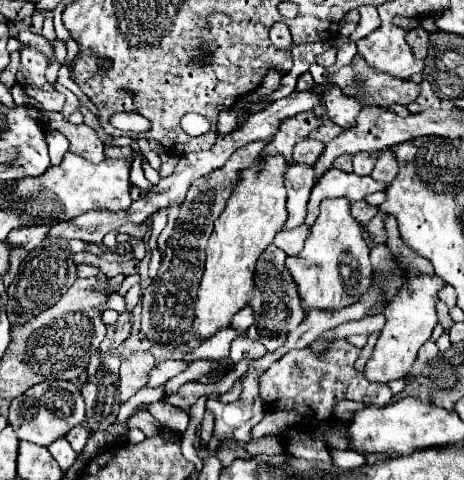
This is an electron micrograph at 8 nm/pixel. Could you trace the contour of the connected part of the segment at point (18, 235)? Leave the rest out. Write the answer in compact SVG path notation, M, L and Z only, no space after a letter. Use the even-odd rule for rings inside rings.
M28 226L28 228L20 228L20 230L12 230L8 234L8 248L16 248L16 246L22 246L26 248L28 252L34 250L36 246L42 244L44 236L48 234L50 226Z

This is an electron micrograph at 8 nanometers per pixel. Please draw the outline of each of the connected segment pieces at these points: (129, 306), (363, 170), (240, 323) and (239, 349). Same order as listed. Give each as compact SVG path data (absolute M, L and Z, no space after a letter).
M134 284L126 294L126 312L132 312L140 304L140 284Z
M374 150L374 152L358 152L358 154L354 154L354 172L360 174L360 176L370 174L372 168L374 168L374 164L376 164L376 160L378 160L378 154L380 154L378 150Z
M244 308L244 310L240 310L234 318L232 318L232 324L230 324L230 328L234 328L236 332L246 332L250 326L252 326L252 322L254 322L254 312L250 310L250 308Z
M242 334L242 336L238 336L238 338L232 342L232 346L230 346L230 356L228 356L228 358L230 358L232 362L240 362L242 358L262 358L266 352L268 352L268 350L266 350L258 340Z

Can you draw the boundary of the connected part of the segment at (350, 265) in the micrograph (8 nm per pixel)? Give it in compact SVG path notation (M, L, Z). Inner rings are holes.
M344 198L324 200L320 204L320 216L312 224L302 252L288 256L286 266L298 284L306 312L310 308L342 308L360 300L370 284L372 266L362 226L352 216L352 202Z

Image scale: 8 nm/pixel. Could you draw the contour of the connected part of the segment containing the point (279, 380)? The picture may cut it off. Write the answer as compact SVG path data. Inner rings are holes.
M336 338L328 344L326 350L314 352L310 346L302 350L286 352L264 376L260 376L260 398L270 408L292 410L304 420L330 420L332 410L342 400L354 400L374 406L386 406L392 398L392 392L386 384L368 382L362 372L354 370L354 362L360 350L352 346L346 338Z

